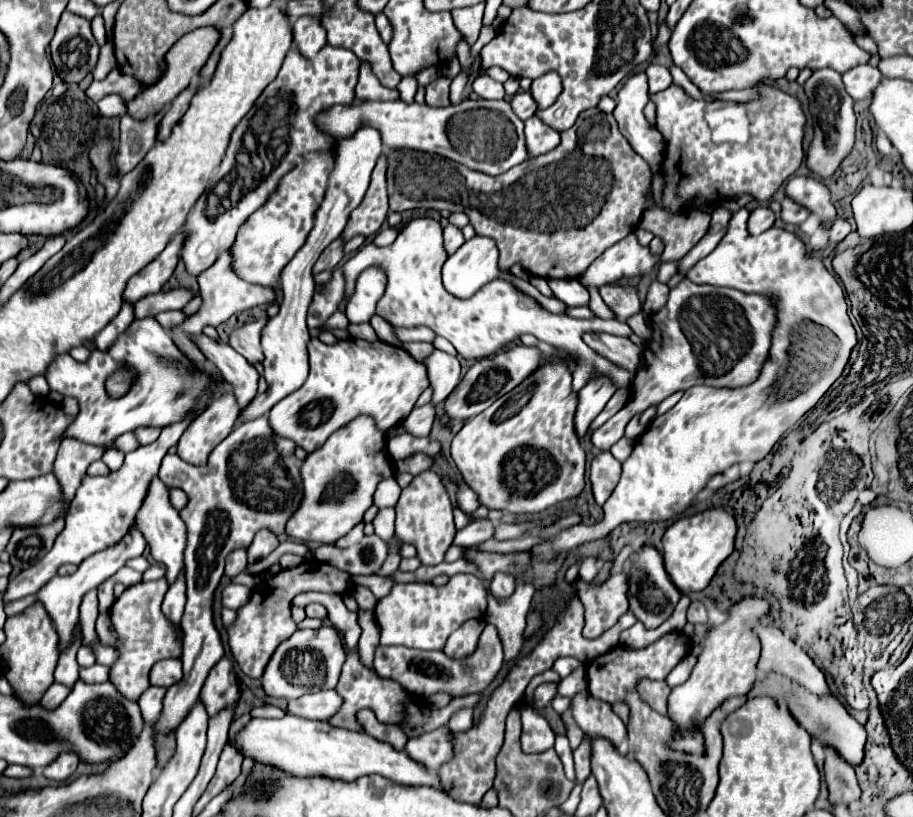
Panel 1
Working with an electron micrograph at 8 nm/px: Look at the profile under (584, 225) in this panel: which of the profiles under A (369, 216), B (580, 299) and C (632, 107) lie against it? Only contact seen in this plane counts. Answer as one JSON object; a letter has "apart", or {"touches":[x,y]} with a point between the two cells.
{"A":{"touches":[386,182]},"B":{"touches":[562,277]},"C":{"touches":[631,145]}}

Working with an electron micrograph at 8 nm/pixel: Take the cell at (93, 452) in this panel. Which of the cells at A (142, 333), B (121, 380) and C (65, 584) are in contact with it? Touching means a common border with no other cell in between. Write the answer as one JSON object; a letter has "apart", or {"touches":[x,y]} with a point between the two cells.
{"A":{"touches":[87,443]},"B":"apart","C":"apart"}

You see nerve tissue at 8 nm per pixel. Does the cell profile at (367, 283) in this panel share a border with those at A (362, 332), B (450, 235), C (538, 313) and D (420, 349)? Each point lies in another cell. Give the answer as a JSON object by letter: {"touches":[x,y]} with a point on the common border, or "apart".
{"A":{"touches":[360,322]},"B":"apart","C":{"touches":[355,282]},"D":"apart"}

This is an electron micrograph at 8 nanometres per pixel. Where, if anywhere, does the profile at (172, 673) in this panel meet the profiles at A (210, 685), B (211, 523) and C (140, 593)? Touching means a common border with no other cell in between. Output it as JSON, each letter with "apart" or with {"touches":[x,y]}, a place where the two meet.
{"A":"apart","B":{"touches":[181,676]},"C":{"touches":[158,661]}}

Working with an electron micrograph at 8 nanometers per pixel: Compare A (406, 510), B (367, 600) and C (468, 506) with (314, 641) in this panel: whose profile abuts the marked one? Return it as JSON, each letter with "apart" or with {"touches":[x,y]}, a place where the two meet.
{"A":"apart","B":"apart","C":"apart"}

